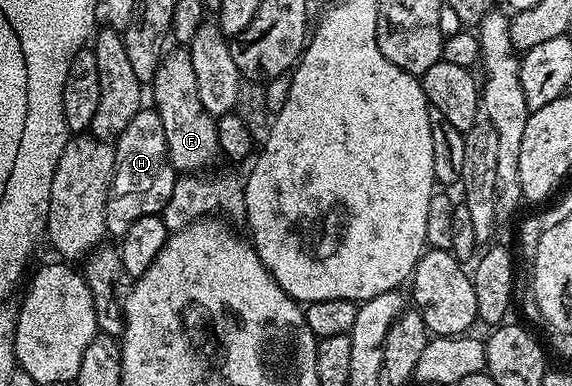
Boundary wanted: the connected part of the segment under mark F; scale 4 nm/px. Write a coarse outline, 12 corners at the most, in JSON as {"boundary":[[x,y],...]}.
{"boundary":[[190,50],[162,56],[153,82],[168,161],[203,173],[221,155],[197,97]]}

